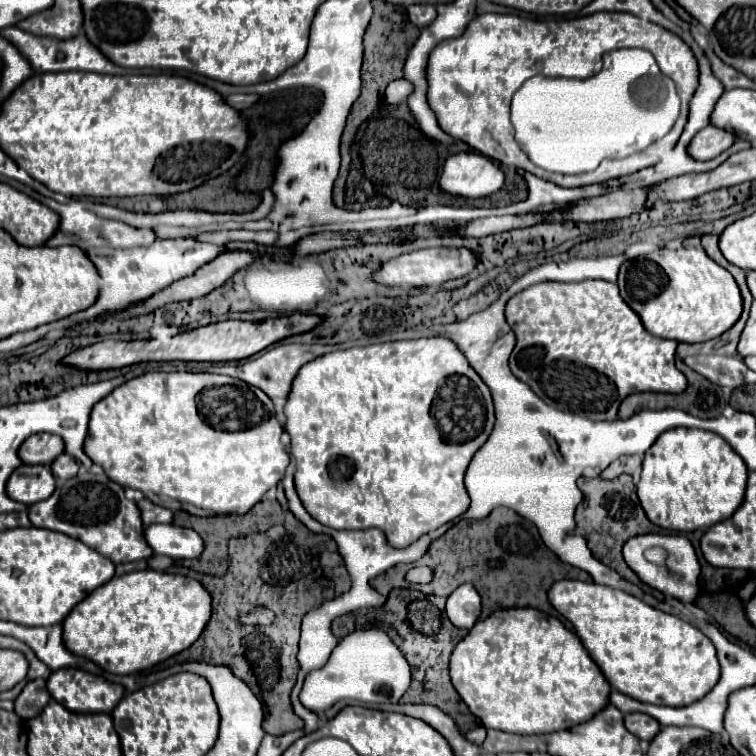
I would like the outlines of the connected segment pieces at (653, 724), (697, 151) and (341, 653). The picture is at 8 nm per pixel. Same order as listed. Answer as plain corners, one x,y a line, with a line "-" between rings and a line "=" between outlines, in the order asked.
640,712
626,714
624,724
626,724
626,728
628,728
634,736
638,736
640,740
648,740
648,742
660,732
660,724
658,724
652,716
640,714
=
706,126
692,138
688,152
690,152
690,156
694,156
698,160
710,160
710,158
716,158
718,154
722,154
724,150
728,150
736,140
738,138
724,128
=
382,630
352,632
340,640
326,666
312,670
300,692
300,702
314,712
324,712
340,700
396,704
410,686
410,666
396,644

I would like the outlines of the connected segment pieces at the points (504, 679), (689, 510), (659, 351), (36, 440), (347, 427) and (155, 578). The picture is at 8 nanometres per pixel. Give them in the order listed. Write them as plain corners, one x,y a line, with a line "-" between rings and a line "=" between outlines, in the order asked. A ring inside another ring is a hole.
534,608
498,610
486,620
476,622
450,656
450,676
460,698
468,704
470,712
480,718
484,728
512,734
552,734
588,722
610,704
612,692
612,686
580,638
558,618
=
672,428
660,434
660,438
650,446
648,454
644,456
642,478
636,486
636,492
652,524
674,532
694,532
708,530
710,526
728,520
742,506
746,478
748,468
744,460
732,450
732,446
728,446
726,440
722,440
722,436
698,428
=
584,280
584,282
544,282
544,284
534,284
518,294
514,294
508,304
506,304
506,320
510,324
510,328
516,334
516,346
510,354
510,370
512,374
522,380
524,384
528,384
546,404
558,408
558,410
566,410
568,412
580,412
590,420
616,420
616,412
620,402
636,392
670,392
670,394
678,394
684,392
688,382
684,378
684,374
676,368
674,364
674,352
676,352
676,342
672,340
660,340
652,334
648,334
640,322
640,318
634,314
634,310
620,298
618,294
618,286
604,282
604,280
=
34,434
18,450
24,464
48,464
64,452
64,440
56,434
=
444,336
370,344
324,354
300,368
284,412
288,418
284,428
292,438
292,456
296,460
294,482
308,514
334,530
380,528
388,544
396,548
410,546
420,536
454,522
468,510
470,496
464,486
464,472
474,450
490,436
496,420
490,388
456,344
-
432,402
442,410
446,406
468,406
466,426
438,428
=
138,570
112,578
110,582
88,594
84,602
74,606
72,614
68,614
62,624
64,644
70,652
94,660
98,666
112,674
134,674
192,646
206,628
210,616
212,596
198,580
158,570

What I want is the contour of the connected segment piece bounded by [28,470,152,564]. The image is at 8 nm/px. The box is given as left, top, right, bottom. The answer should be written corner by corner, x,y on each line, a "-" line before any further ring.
82,470
82,472
76,474
76,478
58,482
54,494
48,500
32,504
28,508
28,514
30,514
30,522
36,528
48,528
48,530
72,536
72,538
84,542
86,546
90,546
92,550
100,552
102,556
108,556
114,564
134,562
134,560
142,560
142,558
150,558
152,556
152,548
148,546
148,542
144,538
144,526
142,526
142,518
140,518
138,506
132,500
128,500
124,496
124,488
120,484
112,482
106,474
96,476
96,474
90,474
90,472

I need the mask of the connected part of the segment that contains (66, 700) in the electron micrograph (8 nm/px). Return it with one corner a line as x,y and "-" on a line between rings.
60,668
50,674
48,690
56,702
76,712
106,712
124,696
124,686
106,682
80,668

